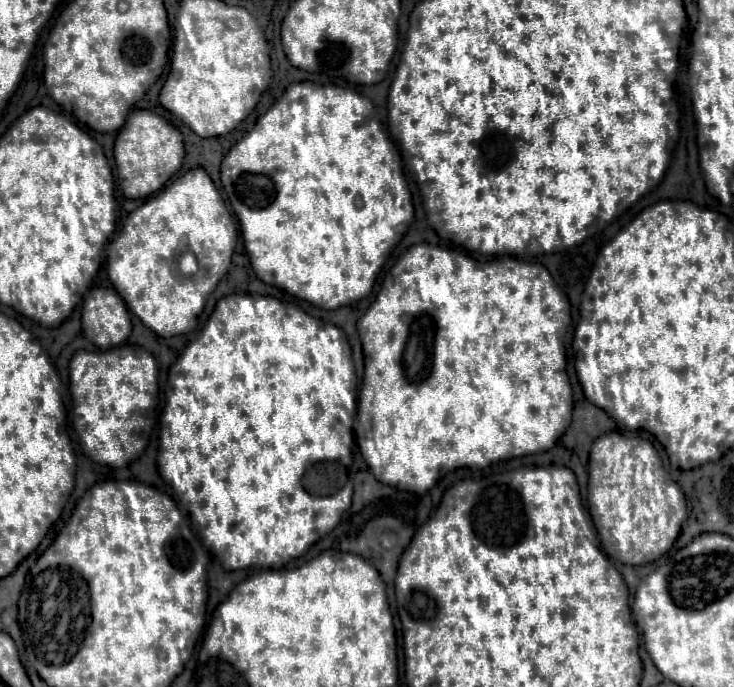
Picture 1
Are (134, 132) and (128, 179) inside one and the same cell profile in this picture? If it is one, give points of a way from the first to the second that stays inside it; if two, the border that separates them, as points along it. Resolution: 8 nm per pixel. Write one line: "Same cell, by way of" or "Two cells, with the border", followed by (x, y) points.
Same cell, by way of (120, 144)

